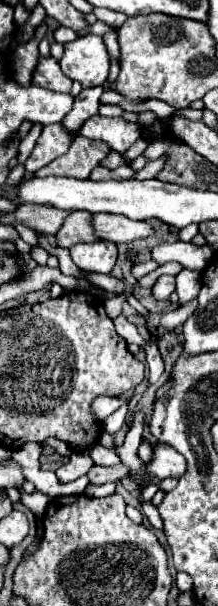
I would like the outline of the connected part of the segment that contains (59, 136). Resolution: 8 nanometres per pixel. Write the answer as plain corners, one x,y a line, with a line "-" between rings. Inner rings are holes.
61,123
45,125
41,137
37,139
37,145
35,145
33,153
23,163
25,173
33,173
33,171
41,169
43,165
51,163
55,157
65,155
73,141
75,141
75,135
69,133

